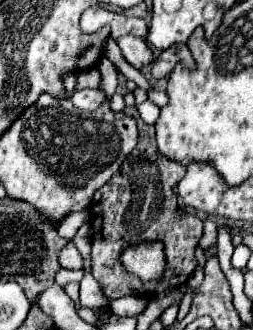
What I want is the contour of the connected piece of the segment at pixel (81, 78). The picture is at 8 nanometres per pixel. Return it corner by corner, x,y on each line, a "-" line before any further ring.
96,67
90,68
90,70
81,71
78,74
78,81
76,84
76,89
74,89
74,93
80,89
85,88
98,88
101,75

